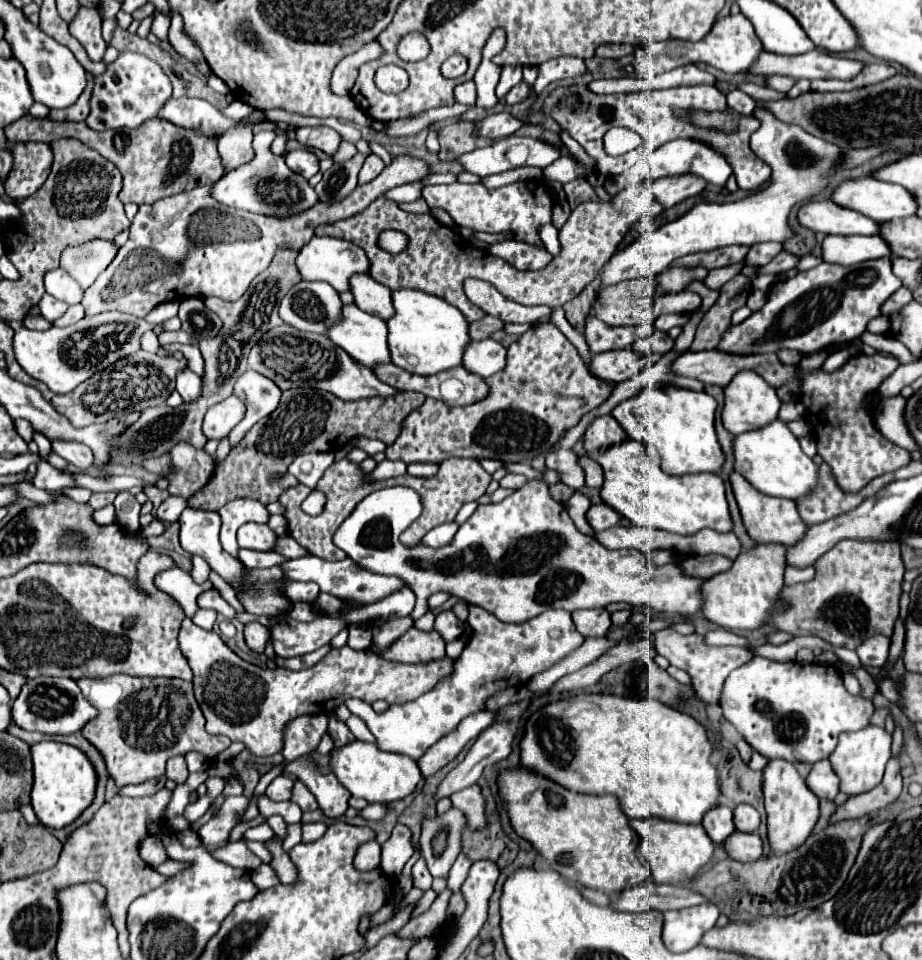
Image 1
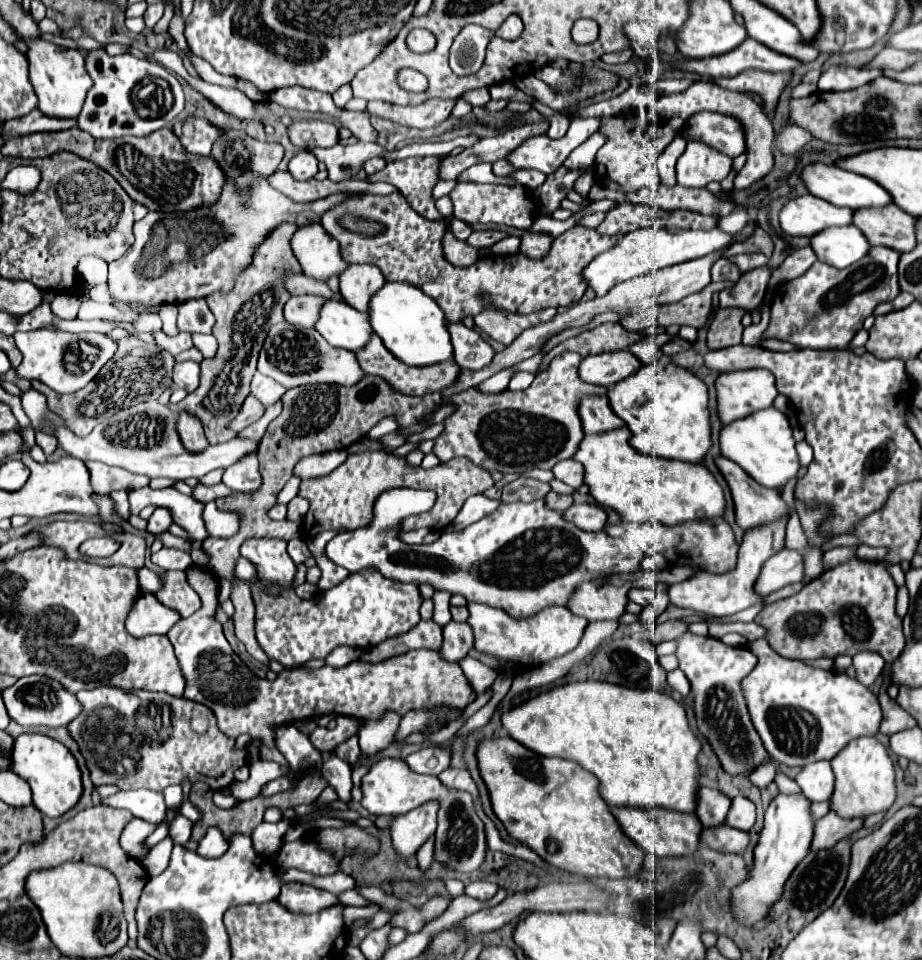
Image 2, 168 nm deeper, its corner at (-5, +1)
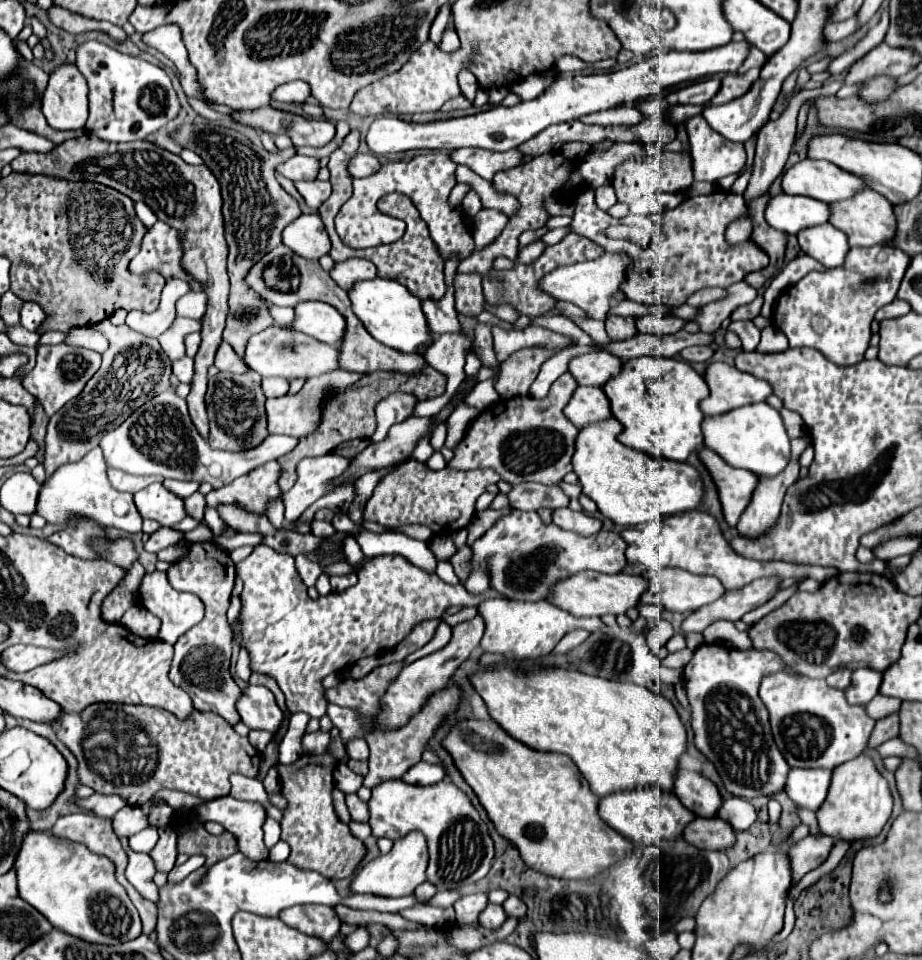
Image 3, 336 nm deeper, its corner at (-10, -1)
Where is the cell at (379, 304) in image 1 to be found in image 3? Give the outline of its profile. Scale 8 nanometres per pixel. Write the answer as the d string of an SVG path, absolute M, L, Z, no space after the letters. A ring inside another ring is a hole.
M352 257L350 261L336 263L334 269L330 271L330 275L342 289L350 289L352 283L358 279L372 279L376 275L376 267L372 261Z

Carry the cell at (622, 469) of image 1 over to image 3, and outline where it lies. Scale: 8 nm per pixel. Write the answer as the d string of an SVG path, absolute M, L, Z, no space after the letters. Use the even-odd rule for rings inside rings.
M614 417L582 427L578 431L576 451L572 457L582 493L598 505L604 517L630 527L648 523L660 515L696 509L702 503L704 487L694 467L688 463L654 459L642 451L634 451L616 439L620 431L622 425Z

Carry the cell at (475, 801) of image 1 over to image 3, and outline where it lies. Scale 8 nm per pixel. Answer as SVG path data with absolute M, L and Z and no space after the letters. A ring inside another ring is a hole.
M384 781L372 789L368 807L368 823L372 827L372 835L378 839L388 837L396 841L406 837L410 831L420 831L426 835L430 855L428 881L440 891L476 883L490 871L494 843L488 835L486 823L480 819L470 799L454 783L440 781L430 787L420 787L406 785L404 781Z

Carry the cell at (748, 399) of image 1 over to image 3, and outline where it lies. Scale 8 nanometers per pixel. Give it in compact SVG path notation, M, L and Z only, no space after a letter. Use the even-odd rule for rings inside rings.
M710 363L704 381L710 387L710 395L702 401L702 413L706 415L720 415L742 405L758 403L772 393L772 387L766 381L726 363Z

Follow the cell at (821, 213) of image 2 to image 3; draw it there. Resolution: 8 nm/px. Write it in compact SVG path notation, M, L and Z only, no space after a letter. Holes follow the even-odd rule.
M774 195L766 207L768 225L790 235L796 235L812 225L822 225L828 221L828 217L830 209L826 203L800 195Z

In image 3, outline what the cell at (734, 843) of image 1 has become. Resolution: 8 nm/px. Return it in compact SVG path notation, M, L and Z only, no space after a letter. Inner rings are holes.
M696 817L694 821L690 821L690 825L686 825L684 839L698 849L724 851L730 845L734 845L736 833L720 817L712 817L712 819Z

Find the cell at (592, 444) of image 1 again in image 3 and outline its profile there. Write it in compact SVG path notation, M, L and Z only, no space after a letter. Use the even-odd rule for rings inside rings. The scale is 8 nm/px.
M576 387L572 399L566 405L566 417L580 429L590 421L602 421L612 417L608 397L600 387Z

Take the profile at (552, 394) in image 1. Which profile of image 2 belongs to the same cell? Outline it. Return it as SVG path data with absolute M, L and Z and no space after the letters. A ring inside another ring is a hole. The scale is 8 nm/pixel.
M563 351L551 359L547 369L535 375L525 391L505 389L489 395L477 387L469 387L469 391L461 391L461 395L451 395L447 405L455 407L455 411L443 421L443 431L435 437L433 453L441 461L467 457L487 471L501 473L523 473L533 467L553 469L555 463L573 457L583 439L583 427L577 413L579 401L589 395L607 395L607 387L579 379L579 363L581 355Z

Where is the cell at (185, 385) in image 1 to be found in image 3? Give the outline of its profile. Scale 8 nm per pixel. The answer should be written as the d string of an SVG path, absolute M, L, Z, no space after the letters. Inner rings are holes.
M182 357L182 359L176 359L172 363L172 373L182 381L182 383L190 383L192 381L192 375L194 375L194 361L190 357Z

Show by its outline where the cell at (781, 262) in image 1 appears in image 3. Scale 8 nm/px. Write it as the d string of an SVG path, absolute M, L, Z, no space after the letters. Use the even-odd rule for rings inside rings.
M758 295L750 305L744 305L740 309L736 309L730 319L732 321L738 321L738 319L754 319L758 313L760 313L760 307L762 307L762 295Z

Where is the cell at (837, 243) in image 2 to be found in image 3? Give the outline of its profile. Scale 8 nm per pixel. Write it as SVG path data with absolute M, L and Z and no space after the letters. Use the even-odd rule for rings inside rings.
M816 225L814 229L806 229L796 235L800 249L820 261L824 267L840 267L848 253L848 239L842 231L826 225Z

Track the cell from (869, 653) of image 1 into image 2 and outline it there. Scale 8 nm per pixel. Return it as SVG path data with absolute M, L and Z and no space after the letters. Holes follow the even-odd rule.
M861 651L853 657L853 667L857 669L857 681L863 685L871 685L883 671L885 659L875 651Z

